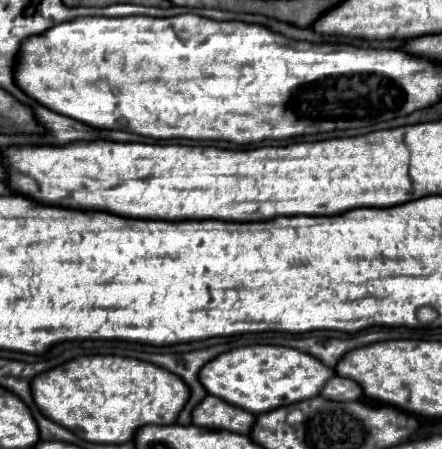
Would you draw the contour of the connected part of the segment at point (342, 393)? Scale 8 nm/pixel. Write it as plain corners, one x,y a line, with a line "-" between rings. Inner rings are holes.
335,375
335,379
331,379
331,383
327,383
327,387
323,387
321,397
335,399
335,401
357,401
363,397
363,391
353,379
345,379
345,377

